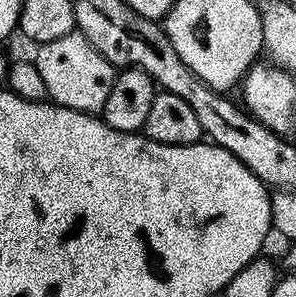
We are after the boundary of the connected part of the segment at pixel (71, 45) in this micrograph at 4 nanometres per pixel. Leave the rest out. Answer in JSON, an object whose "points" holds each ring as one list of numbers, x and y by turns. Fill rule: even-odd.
{"points":[[80,32,60,35,60,39,41,42,37,46,38,54,32,57,34,66,44,78,46,96,57,105,86,113,103,110,109,92,112,91,116,70,88,39]]}

